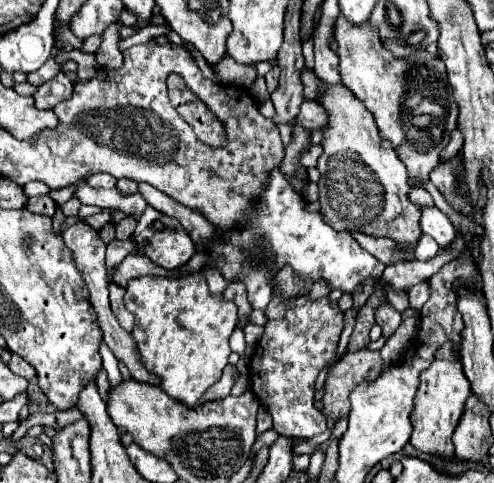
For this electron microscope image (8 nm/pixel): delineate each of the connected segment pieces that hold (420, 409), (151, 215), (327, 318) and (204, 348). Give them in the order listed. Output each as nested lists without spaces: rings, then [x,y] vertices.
[[[446,342],[442,348],[438,348],[432,366],[420,374],[420,386],[414,400],[414,412],[410,416],[412,426],[414,426],[410,444],[422,452],[450,458],[454,454],[452,434],[464,412],[464,402],[468,396],[470,396],[470,382],[466,380],[466,374],[462,372],[460,354],[454,350],[452,342]]]
[[[148,206],[140,216],[134,240],[154,264],[168,270],[184,266],[196,252],[194,242],[180,222],[154,210],[152,206]]]
[[[272,296],[272,300],[270,300],[270,304],[266,306],[264,314],[268,316],[268,324],[264,326],[264,336],[262,336],[262,340],[260,340],[260,344],[258,344],[256,352],[254,352],[254,358],[250,360],[252,392],[254,392],[254,394],[258,396],[258,400],[270,410],[270,414],[272,414],[272,418],[274,418],[274,430],[276,430],[278,434],[288,436],[288,438],[312,438],[312,436],[318,436],[318,434],[322,434],[328,426],[326,426],[326,418],[322,416],[322,412],[314,406],[314,382],[316,382],[318,374],[320,374],[326,366],[332,366],[332,364],[338,360],[338,340],[340,340],[340,334],[342,334],[342,328],[344,328],[344,316],[342,316],[338,304],[330,302],[328,298],[322,298],[322,300],[312,302],[308,296],[300,296],[298,300],[290,300],[290,304],[282,304],[282,300],[274,300],[274,296]]]
[[[202,272],[182,278],[142,276],[126,286],[126,310],[136,316],[132,338],[136,342],[142,366],[160,378],[160,388],[174,400],[196,408],[204,392],[218,382],[228,364],[228,338],[234,332],[238,310],[222,296],[208,292]]]

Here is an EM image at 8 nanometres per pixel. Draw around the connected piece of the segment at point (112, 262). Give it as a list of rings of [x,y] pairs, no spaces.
[[[128,239],[126,241],[113,240],[106,247],[106,268],[108,283],[112,282],[112,270],[114,266],[118,266],[124,258],[135,249],[133,240]]]

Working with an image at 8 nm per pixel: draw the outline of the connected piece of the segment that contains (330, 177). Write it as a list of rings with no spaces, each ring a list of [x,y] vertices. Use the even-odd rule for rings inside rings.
[[[324,84],[324,92],[318,96],[318,102],[324,106],[328,114],[328,124],[322,128],[322,156],[318,158],[320,170],[320,210],[326,216],[326,222],[334,230],[348,230],[348,232],[362,232],[370,236],[384,236],[396,240],[402,248],[410,248],[422,236],[420,230],[420,208],[412,204],[408,198],[410,184],[408,184],[408,170],[404,162],[398,158],[394,148],[380,138],[378,128],[374,124],[372,112],[352,96],[352,92],[344,84]]]

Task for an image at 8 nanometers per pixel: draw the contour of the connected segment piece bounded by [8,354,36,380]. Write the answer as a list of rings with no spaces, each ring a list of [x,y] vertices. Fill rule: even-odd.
[[[12,354],[12,360],[10,360],[8,368],[10,368],[14,374],[18,374],[18,376],[22,376],[22,378],[26,378],[26,380],[32,380],[32,378],[36,376],[36,370],[34,370],[22,356],[18,356],[18,354]]]

